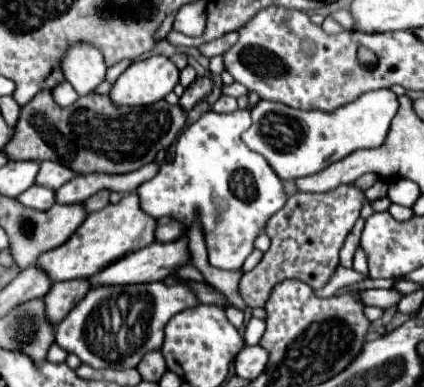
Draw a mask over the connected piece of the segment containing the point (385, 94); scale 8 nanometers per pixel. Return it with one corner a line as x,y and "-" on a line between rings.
393,90
365,92
355,102
339,106
333,112
297,110
287,104
259,100
251,108
253,124
243,132
243,142
265,156
269,166
281,180
297,180
327,168
329,164
349,156
361,148
379,148
391,128
391,120
399,110
399,100

